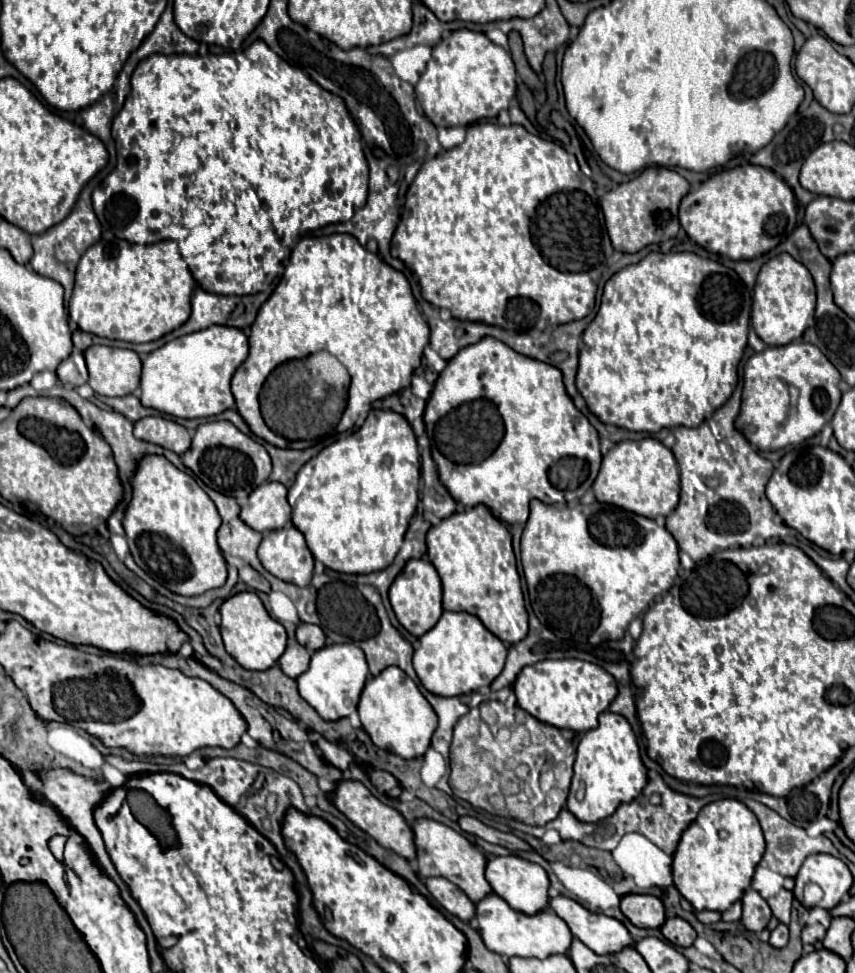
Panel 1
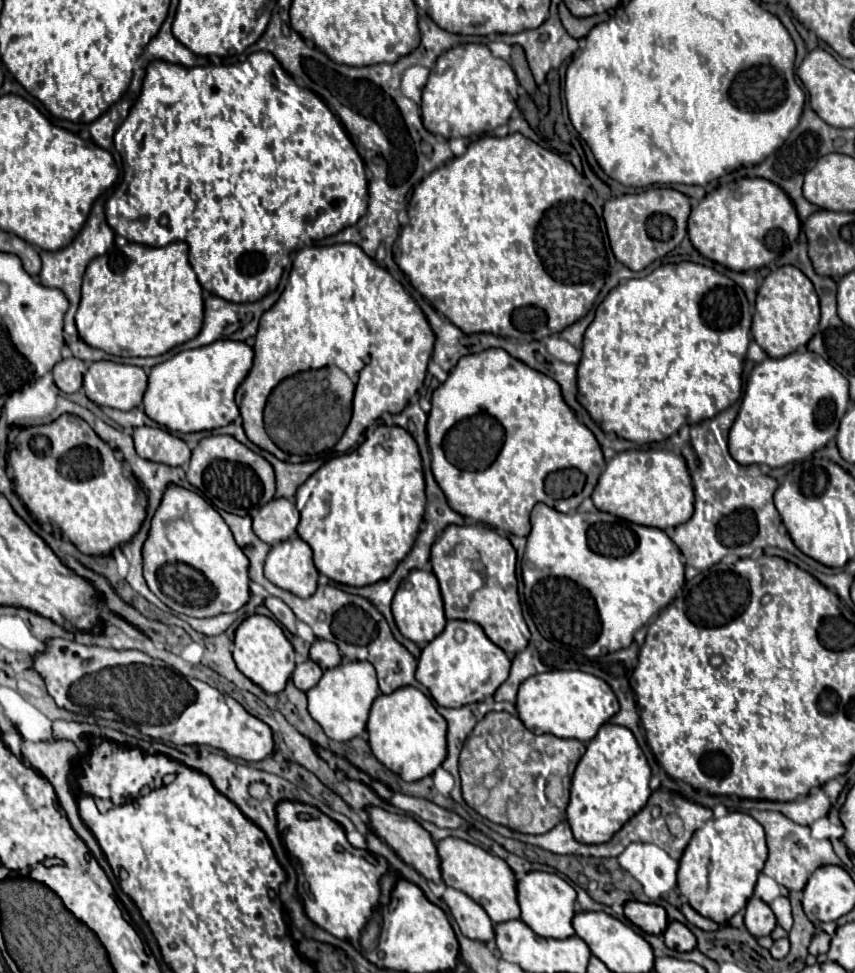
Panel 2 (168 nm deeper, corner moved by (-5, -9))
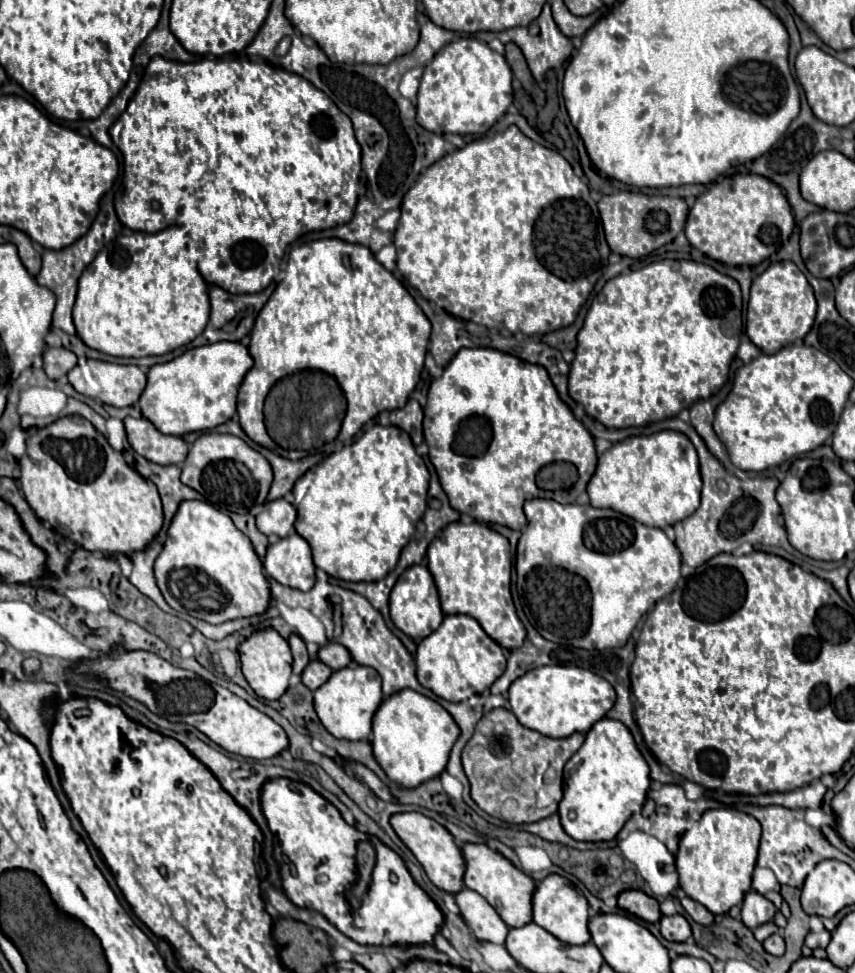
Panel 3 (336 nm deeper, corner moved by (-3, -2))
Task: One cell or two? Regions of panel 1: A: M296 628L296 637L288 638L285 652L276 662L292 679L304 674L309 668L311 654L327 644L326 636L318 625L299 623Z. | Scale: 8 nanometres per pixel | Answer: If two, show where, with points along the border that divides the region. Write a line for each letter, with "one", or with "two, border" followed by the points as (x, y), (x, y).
A: two, border (295, 637), (303, 645), (312, 653)

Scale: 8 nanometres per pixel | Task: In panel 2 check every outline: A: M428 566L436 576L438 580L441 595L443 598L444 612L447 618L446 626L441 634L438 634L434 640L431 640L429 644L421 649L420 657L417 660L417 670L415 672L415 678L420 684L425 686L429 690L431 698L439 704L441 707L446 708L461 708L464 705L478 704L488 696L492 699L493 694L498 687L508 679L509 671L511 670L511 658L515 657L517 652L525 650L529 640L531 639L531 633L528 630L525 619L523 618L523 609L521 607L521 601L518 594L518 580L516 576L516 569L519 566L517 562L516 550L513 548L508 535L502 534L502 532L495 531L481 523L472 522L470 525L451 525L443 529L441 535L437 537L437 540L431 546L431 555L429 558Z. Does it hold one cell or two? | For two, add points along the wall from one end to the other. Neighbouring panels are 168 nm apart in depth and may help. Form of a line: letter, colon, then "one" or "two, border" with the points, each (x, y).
A: two, border (447, 620), (468, 619), (474, 621), (510, 658)

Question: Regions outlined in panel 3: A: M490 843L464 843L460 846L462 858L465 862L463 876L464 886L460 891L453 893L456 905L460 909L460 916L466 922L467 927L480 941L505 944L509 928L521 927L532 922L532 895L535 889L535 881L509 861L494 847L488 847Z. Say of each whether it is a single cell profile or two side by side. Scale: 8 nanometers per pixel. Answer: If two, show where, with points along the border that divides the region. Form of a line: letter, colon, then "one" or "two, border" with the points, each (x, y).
A: two, border (464, 886), (475, 890), (509, 927)

